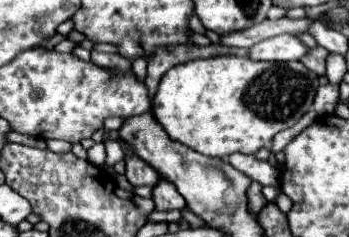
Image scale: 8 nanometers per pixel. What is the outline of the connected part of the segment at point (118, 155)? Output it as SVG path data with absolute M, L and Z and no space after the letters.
M105 140L103 141L106 148L106 163L114 166L118 161L124 158L122 143L118 140Z

